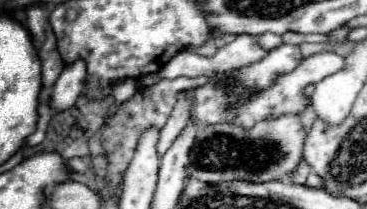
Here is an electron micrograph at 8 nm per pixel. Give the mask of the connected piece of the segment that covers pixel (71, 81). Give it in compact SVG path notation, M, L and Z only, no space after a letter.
M82 60L66 66L56 84L52 86L50 106L54 108L54 112L64 112L72 108L76 98L84 90L84 82L86 82L86 64Z

